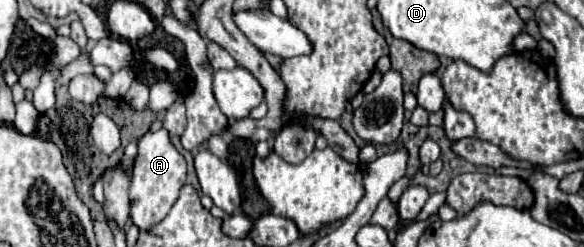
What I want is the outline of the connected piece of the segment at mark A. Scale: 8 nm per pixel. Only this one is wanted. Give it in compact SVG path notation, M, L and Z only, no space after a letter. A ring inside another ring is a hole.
M155 131L155 133L145 133L139 139L139 153L133 165L133 177L131 177L131 189L129 189L129 199L131 199L131 221L139 229L149 229L151 225L159 223L171 209L171 205L179 197L179 189L185 183L187 175L187 165L183 155L171 145L167 131Z

